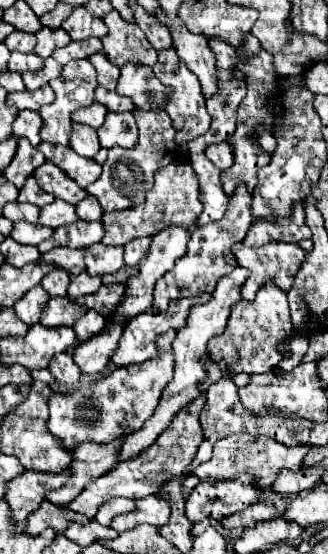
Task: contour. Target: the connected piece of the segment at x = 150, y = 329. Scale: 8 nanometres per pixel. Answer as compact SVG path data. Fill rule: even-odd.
M193 296L191 300L179 300L167 308L167 312L151 312L151 308L135 318L123 330L117 350L111 356L111 362L117 366L125 364L141 364L149 358L155 358L155 336L159 332L167 332L171 328L183 328L187 320L187 312L193 304L207 302L209 296Z

